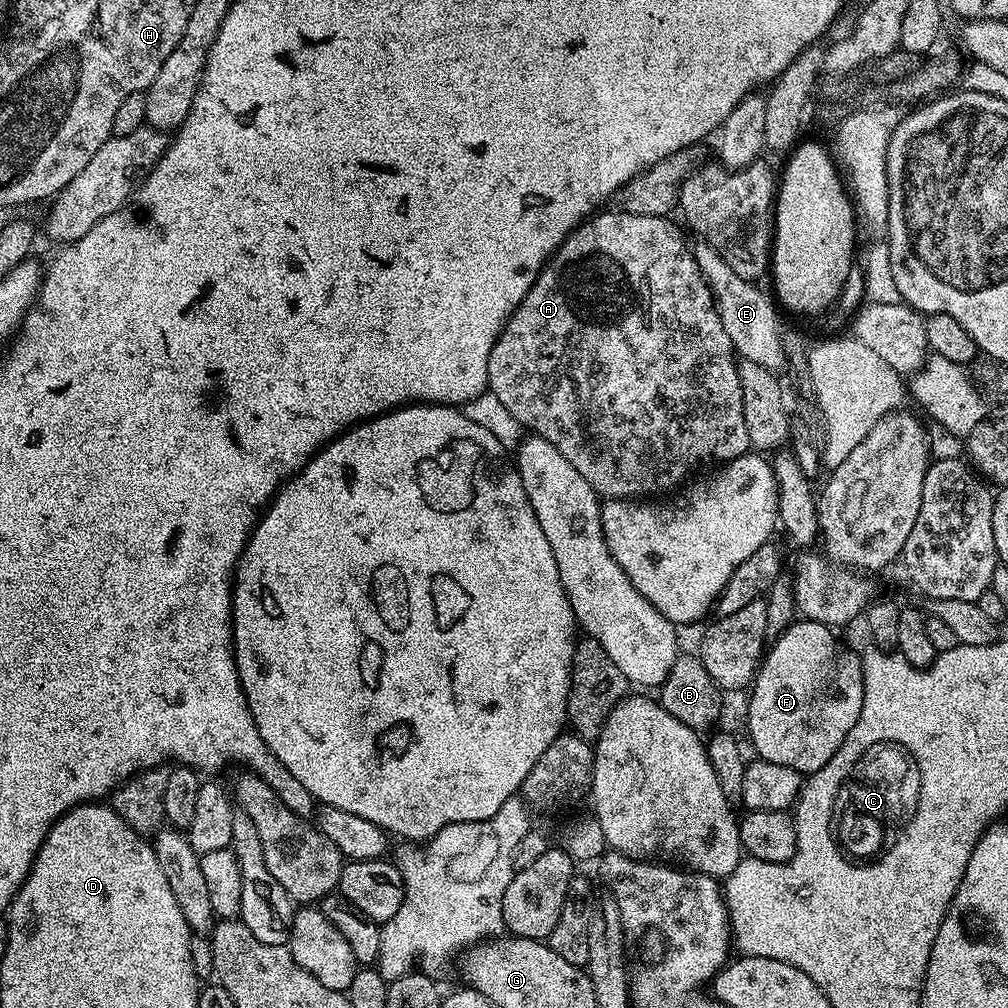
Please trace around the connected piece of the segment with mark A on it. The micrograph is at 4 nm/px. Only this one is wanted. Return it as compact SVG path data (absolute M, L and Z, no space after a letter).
M611 210L602 212L593 215L585 220L580 227L575 228L563 240L554 255L549 258L547 264L540 269L534 286L530 286L526 298L522 298L522 302L516 307L514 314L506 322L502 334L494 342L494 350L490 350L487 391L492 392L494 398L499 398L502 401L502 406L506 406L506 410L510 410L510 414L514 414L514 418L518 418L518 422L529 433L546 438L546 442L550 442L550 446L554 446L558 450L558 454L562 454L562 458L566 458L566 462L570 462L570 466L574 466L574 470L578 470L578 474L582 474L582 478L586 478L586 482L590 482L590 486L601 497L613 500L652 498L655 497L652 496L655 492L664 492L667 488L674 487L679 480L685 479L684 481L687 481L689 477L696 474L691 474L691 472L696 472L699 468L705 467L704 469L707 469L709 466L719 466L734 458L743 456L749 451L750 445L748 435L746 434L746 418L742 418L742 382L738 378L738 370L736 369L738 357L730 342L730 334L726 334L725 328L722 327L722 318L716 309L716 301L712 299L712 292L708 289L708 284L704 281L702 273L700 273L700 267L696 261L693 249L690 247L690 244L688 248L687 242L680 237L679 230L671 224L673 221L666 216L643 216L642 214L626 214L625 212L613 212Z

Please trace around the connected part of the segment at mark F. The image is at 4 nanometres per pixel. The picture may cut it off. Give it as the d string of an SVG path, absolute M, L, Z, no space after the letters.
M797 619L763 653L756 679L750 685L752 697L748 700L748 736L759 759L790 766L801 774L822 770L830 758L846 742L854 722L858 722L864 701L864 665L827 624Z

